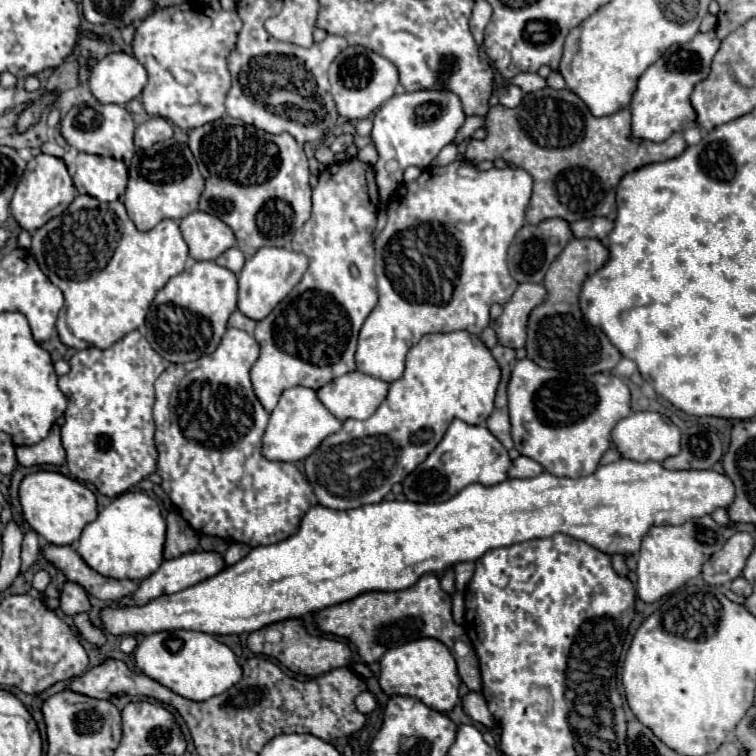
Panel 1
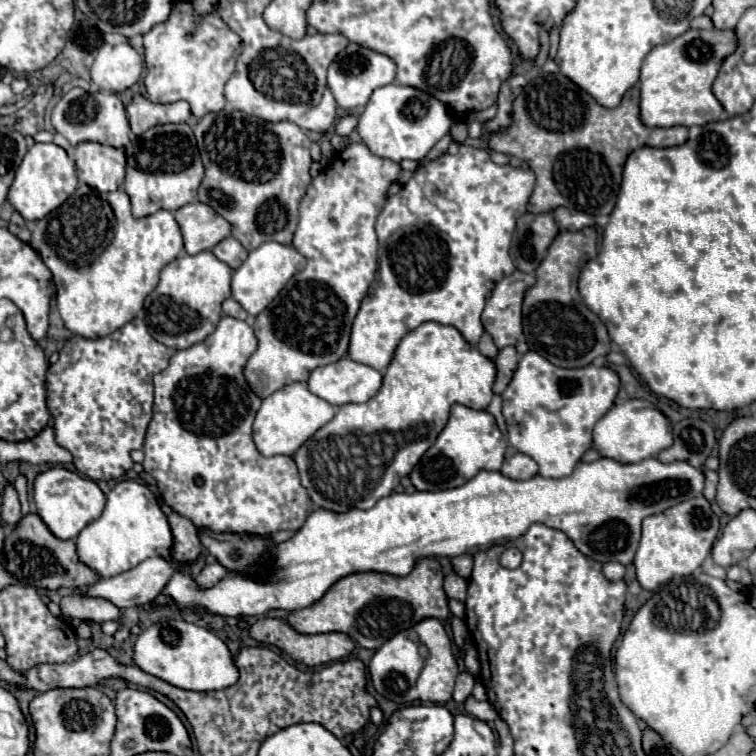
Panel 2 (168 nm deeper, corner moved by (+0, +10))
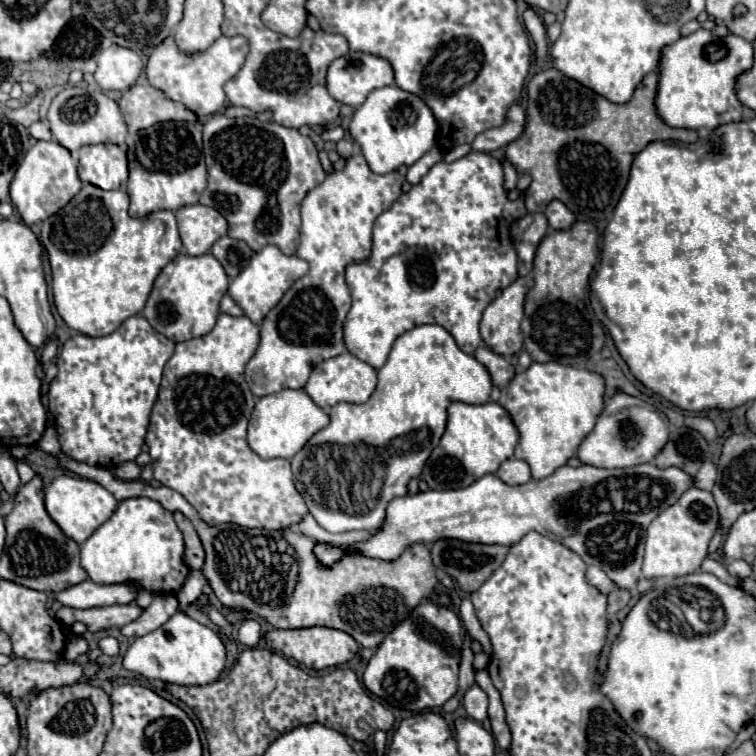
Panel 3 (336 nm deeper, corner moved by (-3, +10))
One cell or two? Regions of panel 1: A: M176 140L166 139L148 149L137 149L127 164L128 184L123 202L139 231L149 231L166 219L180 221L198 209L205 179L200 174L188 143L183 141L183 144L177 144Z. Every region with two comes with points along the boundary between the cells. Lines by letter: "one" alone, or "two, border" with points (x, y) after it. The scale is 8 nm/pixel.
A: one

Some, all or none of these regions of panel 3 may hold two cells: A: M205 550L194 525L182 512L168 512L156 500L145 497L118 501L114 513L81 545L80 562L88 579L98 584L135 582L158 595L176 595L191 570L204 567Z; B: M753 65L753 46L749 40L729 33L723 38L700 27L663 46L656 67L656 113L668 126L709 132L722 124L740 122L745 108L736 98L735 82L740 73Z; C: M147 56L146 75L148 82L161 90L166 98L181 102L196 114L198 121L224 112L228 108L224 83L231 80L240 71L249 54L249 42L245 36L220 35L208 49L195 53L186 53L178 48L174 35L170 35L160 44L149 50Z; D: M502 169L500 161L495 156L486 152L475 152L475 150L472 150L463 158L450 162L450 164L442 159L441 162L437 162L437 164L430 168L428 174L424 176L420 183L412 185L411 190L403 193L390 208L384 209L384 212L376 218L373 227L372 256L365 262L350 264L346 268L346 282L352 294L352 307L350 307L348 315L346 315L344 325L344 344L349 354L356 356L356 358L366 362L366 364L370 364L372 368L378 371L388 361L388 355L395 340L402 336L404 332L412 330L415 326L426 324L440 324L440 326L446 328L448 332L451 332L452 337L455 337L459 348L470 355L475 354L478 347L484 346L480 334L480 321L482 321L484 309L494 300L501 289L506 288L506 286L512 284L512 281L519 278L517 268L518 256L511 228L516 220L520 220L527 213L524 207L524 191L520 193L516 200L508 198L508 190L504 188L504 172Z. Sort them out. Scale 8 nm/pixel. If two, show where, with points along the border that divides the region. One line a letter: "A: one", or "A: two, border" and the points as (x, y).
A: two, border (173, 512), (173, 519), (182, 535), (184, 545), (183, 561), (190, 570)
B: one
C: one
D: one

